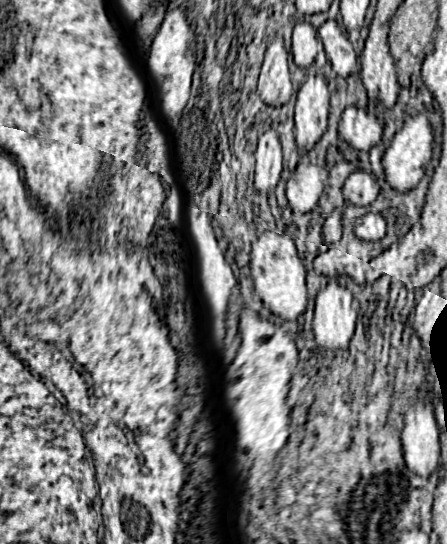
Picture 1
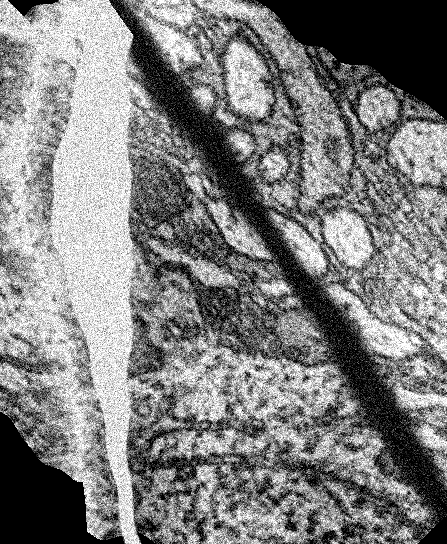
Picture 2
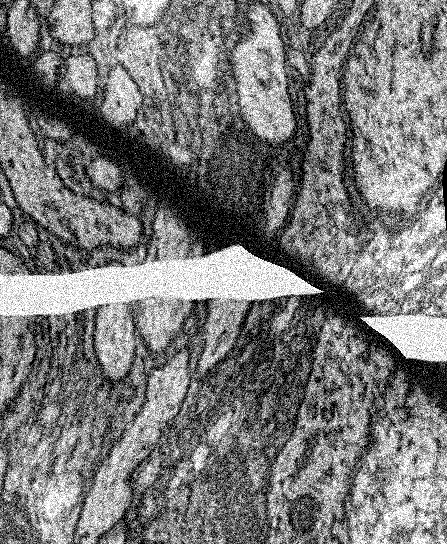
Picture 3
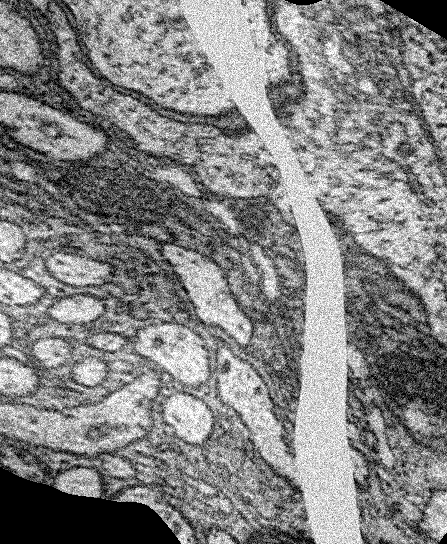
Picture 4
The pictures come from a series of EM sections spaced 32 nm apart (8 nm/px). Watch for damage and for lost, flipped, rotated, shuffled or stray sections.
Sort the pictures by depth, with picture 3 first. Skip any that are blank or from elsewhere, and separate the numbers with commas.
3, 4, 1, 2

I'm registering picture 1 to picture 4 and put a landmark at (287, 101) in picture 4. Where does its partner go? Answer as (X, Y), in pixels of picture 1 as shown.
(73, 213)

